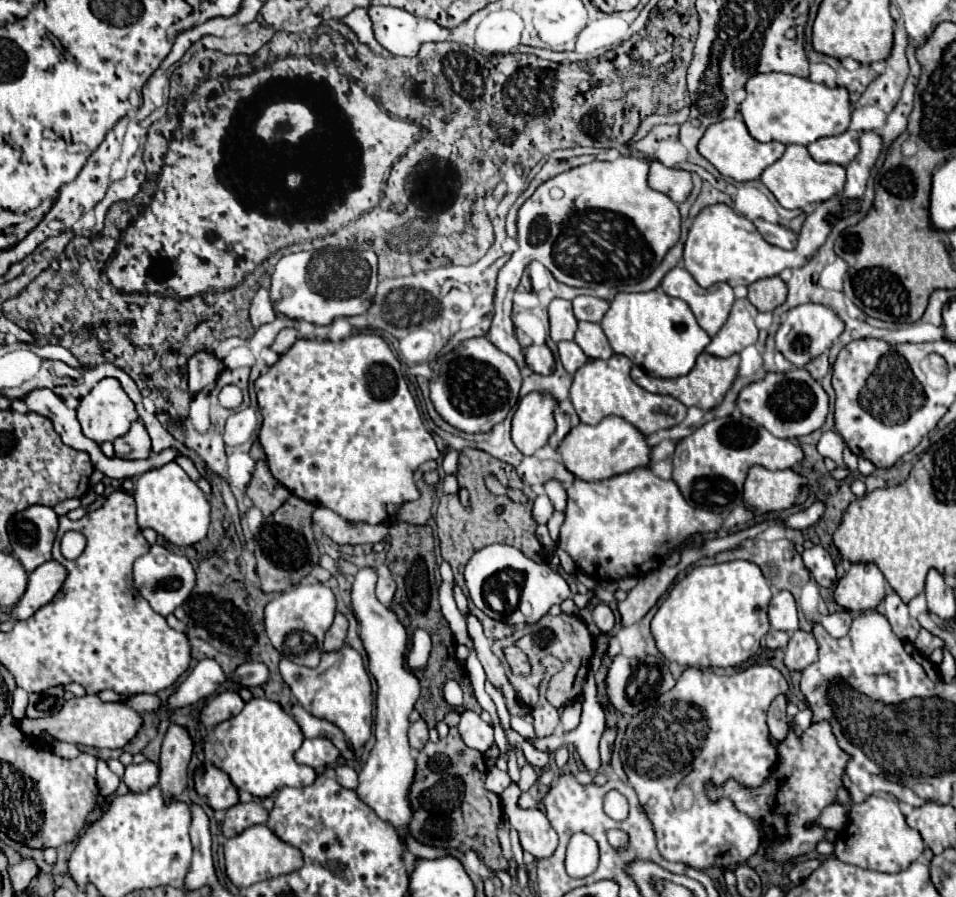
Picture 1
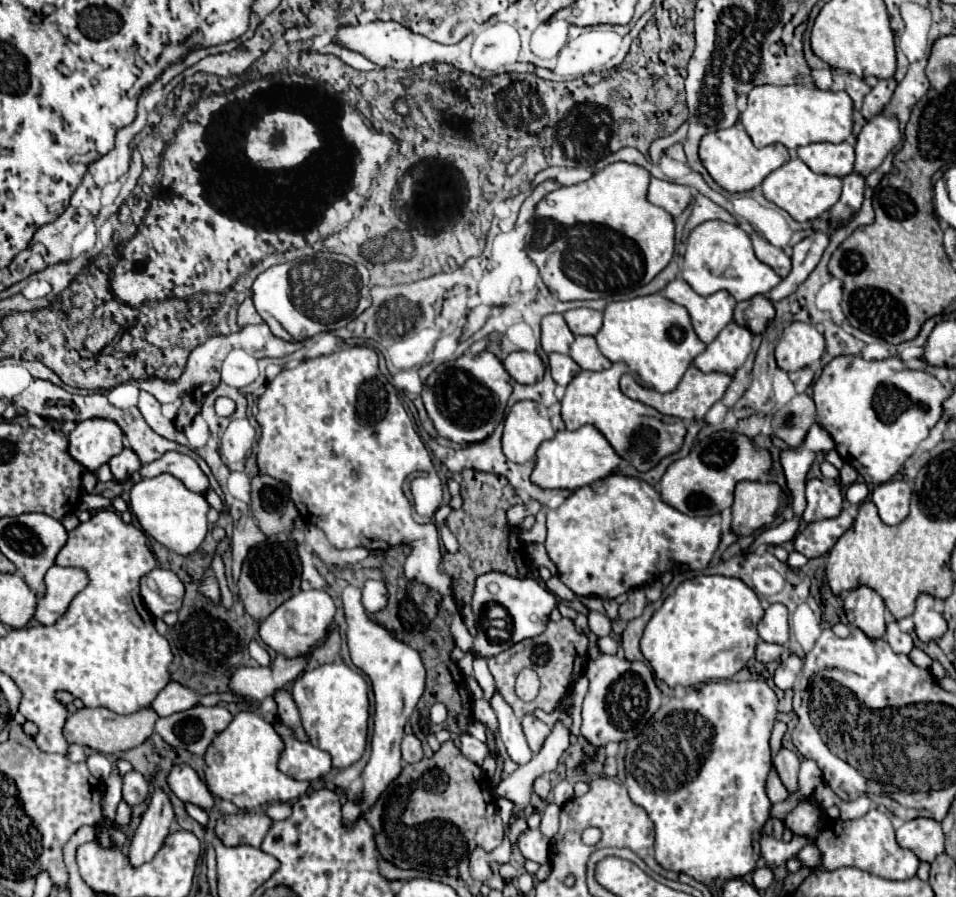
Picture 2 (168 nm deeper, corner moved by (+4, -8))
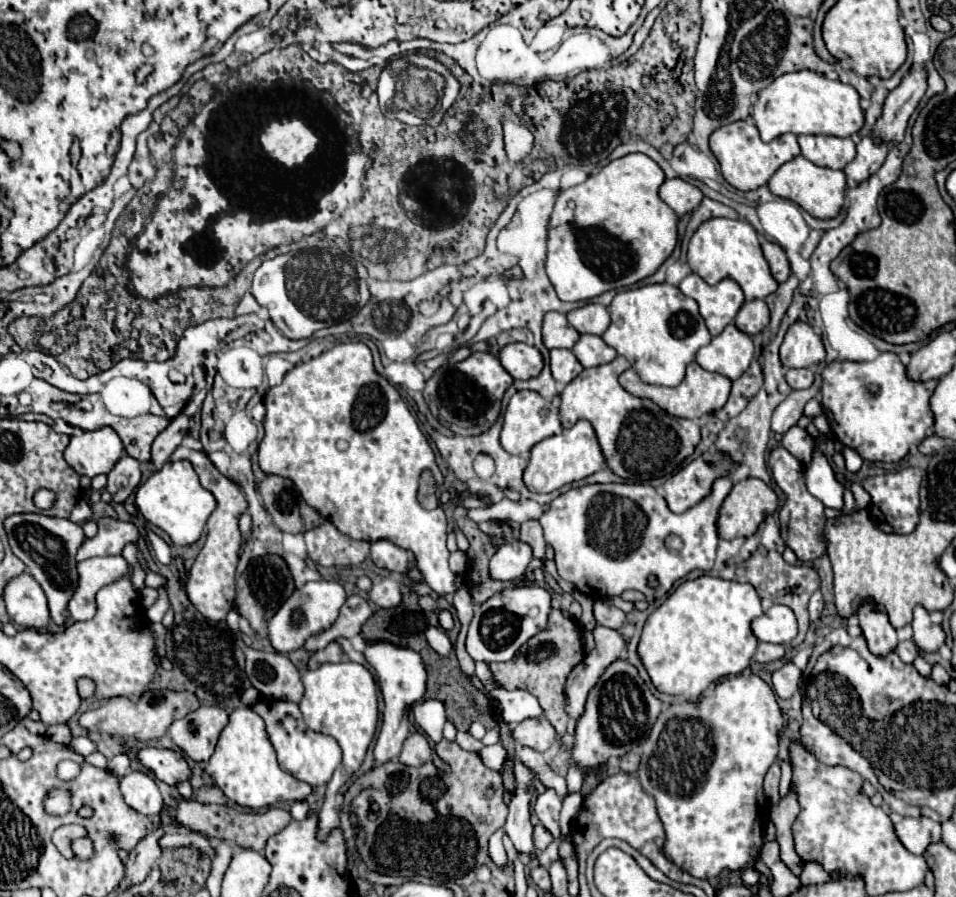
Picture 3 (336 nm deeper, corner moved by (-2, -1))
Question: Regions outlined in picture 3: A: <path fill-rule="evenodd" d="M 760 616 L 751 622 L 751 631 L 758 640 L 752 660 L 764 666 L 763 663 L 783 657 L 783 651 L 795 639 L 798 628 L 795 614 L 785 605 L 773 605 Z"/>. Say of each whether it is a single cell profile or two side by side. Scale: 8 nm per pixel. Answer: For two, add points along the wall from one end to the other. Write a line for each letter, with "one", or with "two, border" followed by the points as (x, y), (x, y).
A: two, border (758, 642), (780, 643), (786, 647)

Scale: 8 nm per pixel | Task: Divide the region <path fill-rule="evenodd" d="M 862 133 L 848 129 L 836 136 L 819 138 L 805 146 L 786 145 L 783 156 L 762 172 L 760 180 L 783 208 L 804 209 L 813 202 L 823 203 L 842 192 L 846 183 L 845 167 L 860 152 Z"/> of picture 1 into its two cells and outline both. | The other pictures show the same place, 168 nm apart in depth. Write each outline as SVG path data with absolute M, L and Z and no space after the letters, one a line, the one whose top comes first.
M848 129L836 136L819 138L806 147L815 162L847 167L860 152L859 140L861 136L862 133Z
M790 144L786 145L783 156L762 172L760 180L783 208L804 209L813 202L826 202L842 192L846 183L846 170L839 164L815 162L807 147Z

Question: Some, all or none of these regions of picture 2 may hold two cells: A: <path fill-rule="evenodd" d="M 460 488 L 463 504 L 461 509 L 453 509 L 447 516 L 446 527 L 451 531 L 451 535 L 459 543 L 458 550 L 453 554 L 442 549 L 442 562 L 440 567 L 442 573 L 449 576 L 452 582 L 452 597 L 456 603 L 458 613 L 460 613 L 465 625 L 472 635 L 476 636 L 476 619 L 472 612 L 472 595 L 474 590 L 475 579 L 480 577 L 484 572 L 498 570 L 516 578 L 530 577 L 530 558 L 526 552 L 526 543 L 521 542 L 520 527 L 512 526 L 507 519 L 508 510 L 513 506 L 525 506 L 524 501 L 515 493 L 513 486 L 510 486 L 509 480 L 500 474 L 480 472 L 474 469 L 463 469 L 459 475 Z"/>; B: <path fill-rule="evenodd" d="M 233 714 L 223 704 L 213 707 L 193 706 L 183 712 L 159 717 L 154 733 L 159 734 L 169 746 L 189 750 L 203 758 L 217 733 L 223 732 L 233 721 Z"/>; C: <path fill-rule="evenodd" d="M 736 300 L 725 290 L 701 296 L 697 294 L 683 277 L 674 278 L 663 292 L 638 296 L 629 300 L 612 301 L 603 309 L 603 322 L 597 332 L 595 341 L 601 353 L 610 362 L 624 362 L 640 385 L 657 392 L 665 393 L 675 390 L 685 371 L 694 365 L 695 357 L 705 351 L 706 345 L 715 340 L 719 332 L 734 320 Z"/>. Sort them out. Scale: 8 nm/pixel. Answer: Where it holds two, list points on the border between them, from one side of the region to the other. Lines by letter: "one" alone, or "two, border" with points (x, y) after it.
A: one
B: one
C: two, border (663, 292), (668, 299), (679, 303), (685, 308), (694, 333), (705, 345)

